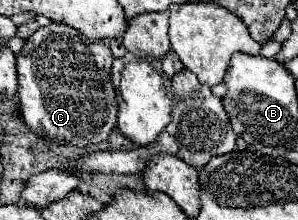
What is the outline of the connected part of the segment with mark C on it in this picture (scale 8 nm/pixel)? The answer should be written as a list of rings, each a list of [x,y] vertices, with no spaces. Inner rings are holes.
[[[50,23],[48,27],[40,27],[30,39],[22,53],[18,55],[18,97],[20,97],[20,115],[24,123],[40,137],[56,145],[74,145],[88,147],[94,143],[102,143],[108,139],[112,129],[116,127],[116,91],[110,81],[112,67],[112,51],[100,41],[92,43],[80,35],[80,31],[66,27],[64,23]]]

